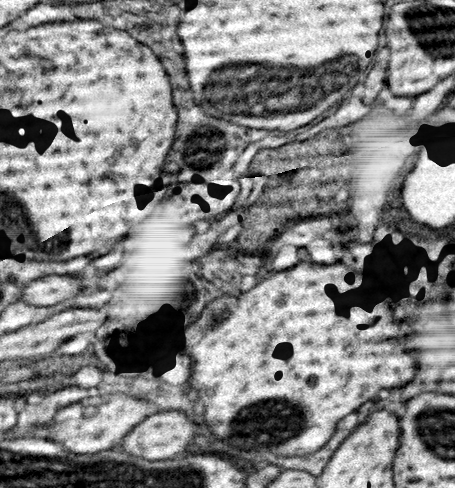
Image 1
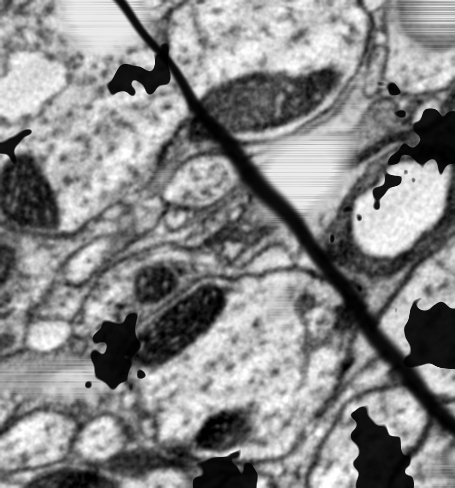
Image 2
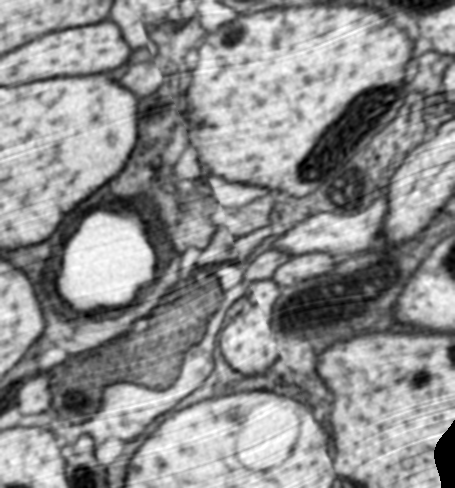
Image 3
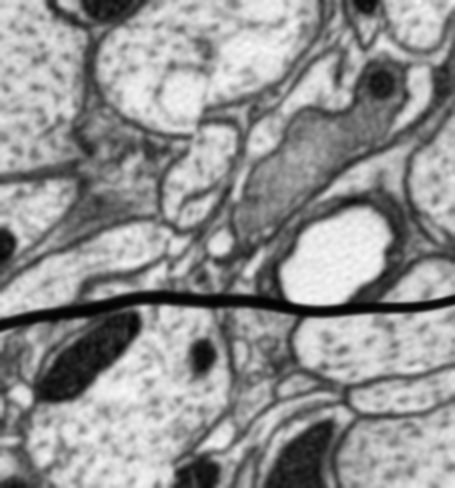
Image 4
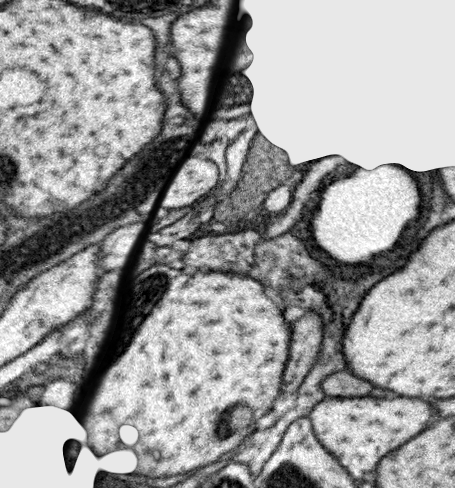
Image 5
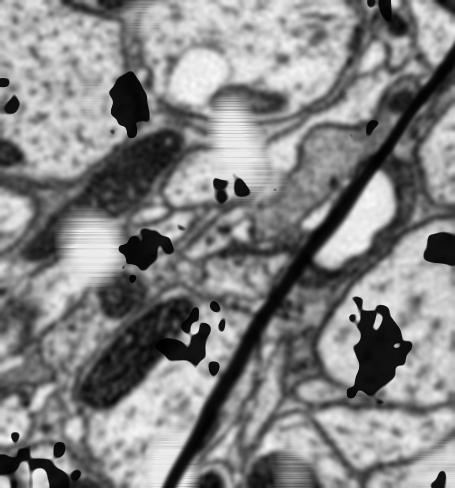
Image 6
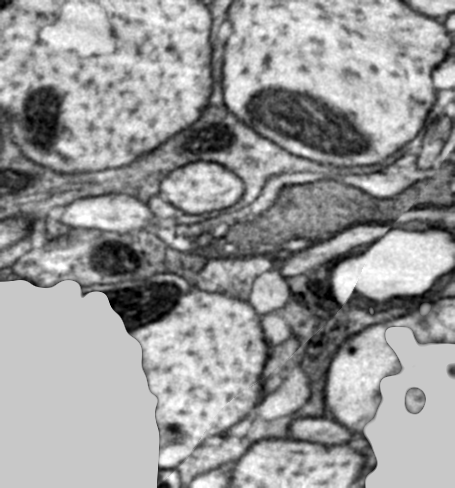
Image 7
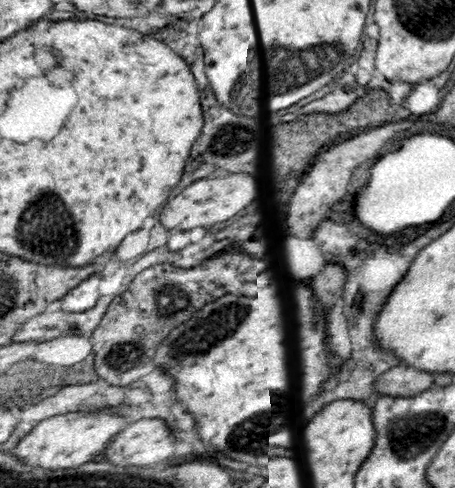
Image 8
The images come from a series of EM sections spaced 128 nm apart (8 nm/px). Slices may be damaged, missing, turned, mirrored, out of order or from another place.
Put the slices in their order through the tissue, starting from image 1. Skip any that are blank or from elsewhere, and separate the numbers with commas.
1, 8, 2, 7, 5, 6, 3, 4

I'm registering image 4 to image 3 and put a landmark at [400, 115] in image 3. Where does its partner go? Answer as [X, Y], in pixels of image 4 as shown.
[45, 363]

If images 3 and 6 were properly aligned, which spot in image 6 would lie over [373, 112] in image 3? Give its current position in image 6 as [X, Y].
[91, 382]

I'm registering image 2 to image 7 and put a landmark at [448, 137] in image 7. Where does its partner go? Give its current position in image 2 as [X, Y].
[381, 53]

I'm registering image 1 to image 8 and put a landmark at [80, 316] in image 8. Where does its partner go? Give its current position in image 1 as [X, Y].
[76, 302]

